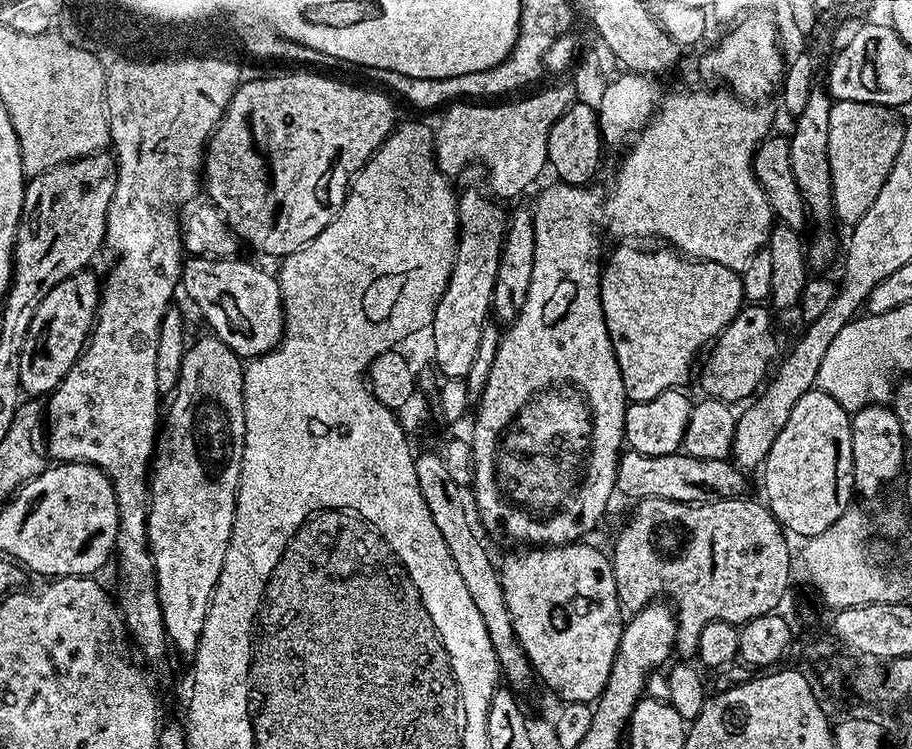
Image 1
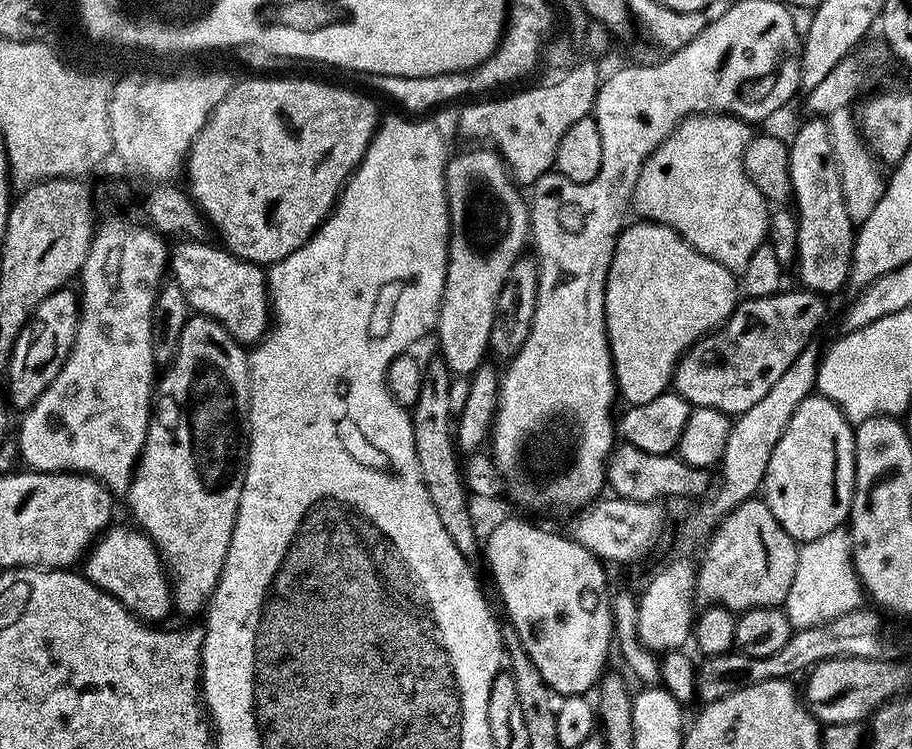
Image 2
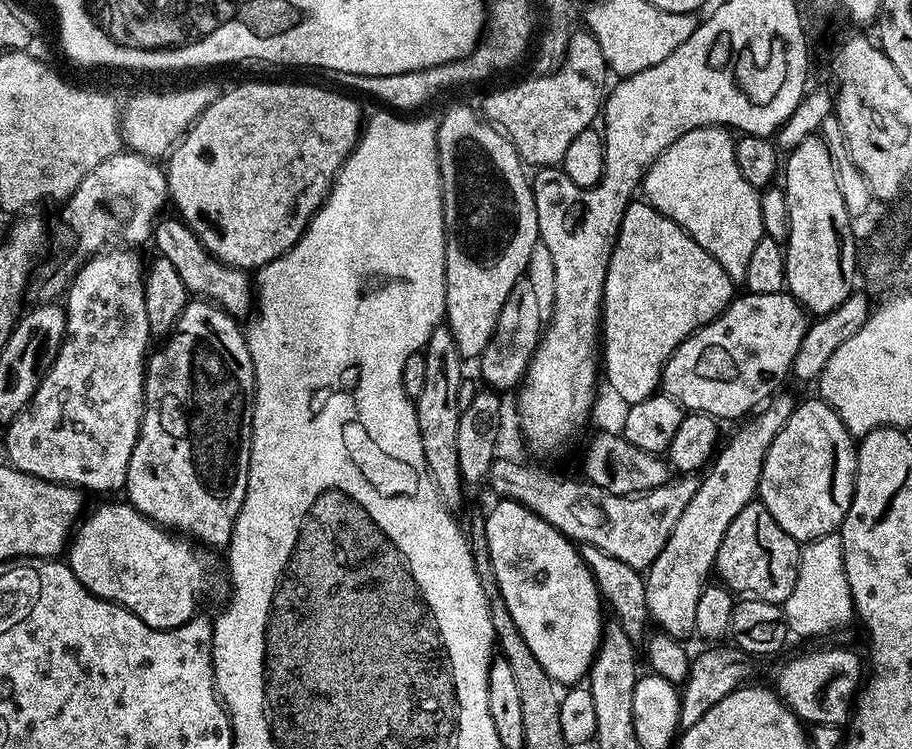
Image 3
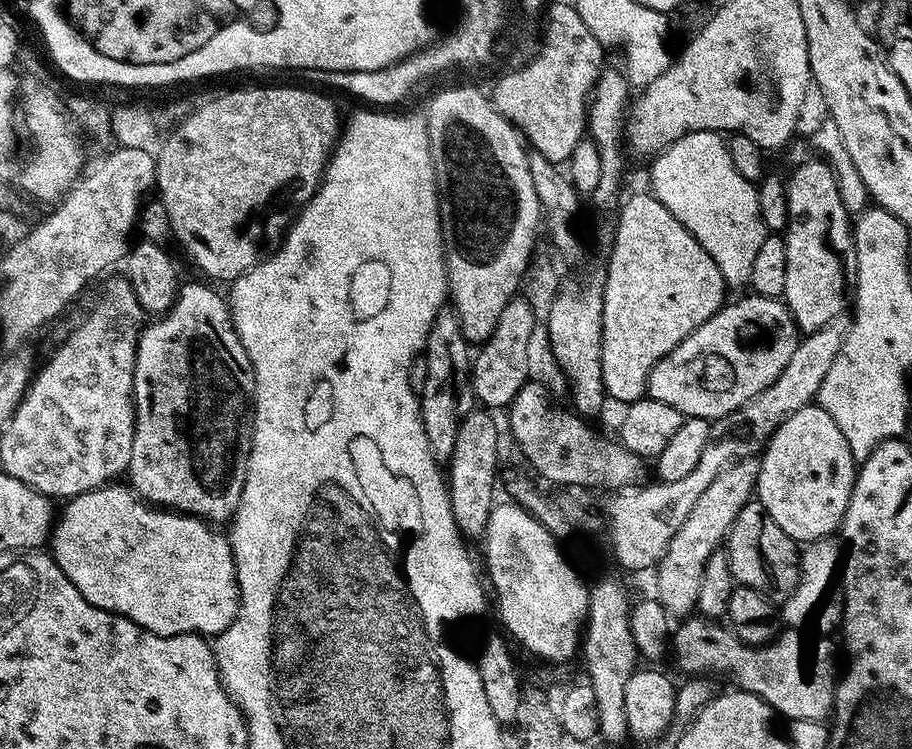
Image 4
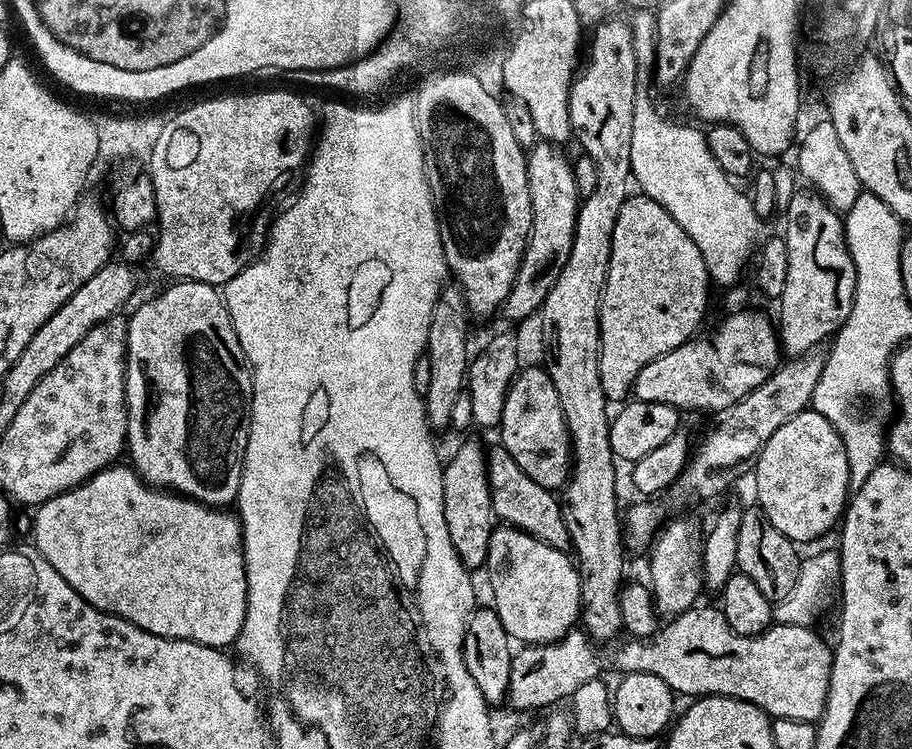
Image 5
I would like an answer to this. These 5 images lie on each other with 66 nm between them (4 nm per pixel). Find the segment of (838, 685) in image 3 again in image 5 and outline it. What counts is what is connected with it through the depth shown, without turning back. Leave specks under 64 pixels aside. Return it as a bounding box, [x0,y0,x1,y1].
[612,606,833,721]

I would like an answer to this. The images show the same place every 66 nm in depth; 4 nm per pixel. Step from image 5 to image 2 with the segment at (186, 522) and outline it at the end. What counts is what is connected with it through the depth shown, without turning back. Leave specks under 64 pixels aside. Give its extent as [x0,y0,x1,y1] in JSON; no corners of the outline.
[83,526,173,622]

